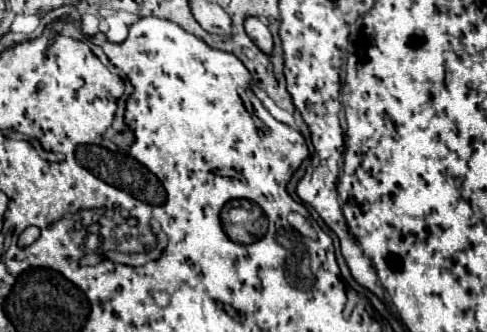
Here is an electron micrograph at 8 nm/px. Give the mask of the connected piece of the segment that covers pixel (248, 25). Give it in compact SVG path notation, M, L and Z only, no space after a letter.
M247 18L245 20L245 30L249 34L249 38L257 44L257 48L263 52L263 54L271 54L273 52L273 38L271 38L271 32L269 28L257 20L257 18Z

